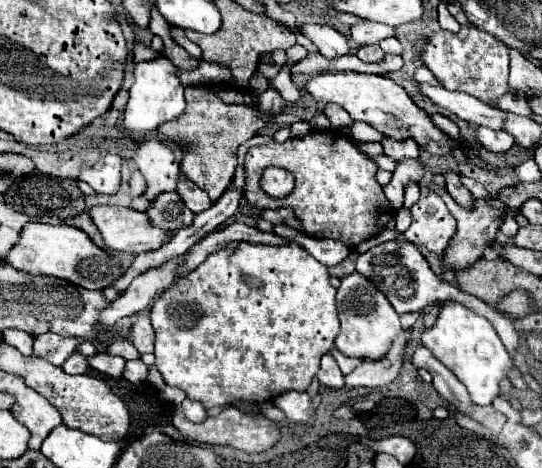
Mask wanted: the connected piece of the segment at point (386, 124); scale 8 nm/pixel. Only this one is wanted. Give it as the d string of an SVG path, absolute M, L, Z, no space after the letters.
M326 72L326 74L314 76L306 88L314 100L334 102L334 104L342 106L356 122L366 122L374 130L382 132L384 136L390 136L394 140L412 138L422 150L436 154L436 156L446 156L446 154L452 154L454 150L462 150L474 164L478 164L486 170L494 170L482 158L478 158L466 142L452 140L438 126L434 126L430 114L426 114L422 108L418 108L412 102L412 98L406 94L406 90L400 84L396 84L394 80L390 80L388 76L356 74L356 72Z

